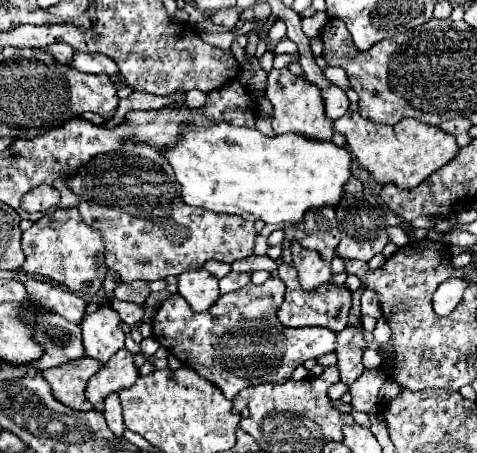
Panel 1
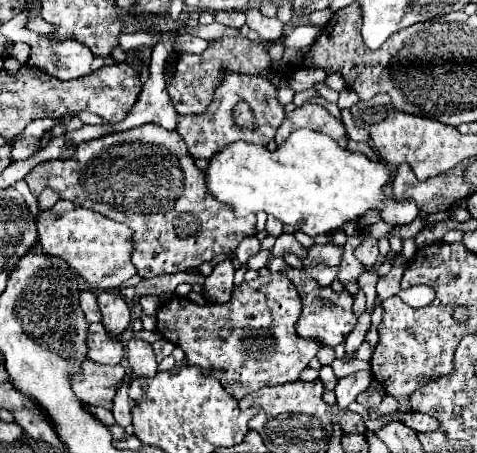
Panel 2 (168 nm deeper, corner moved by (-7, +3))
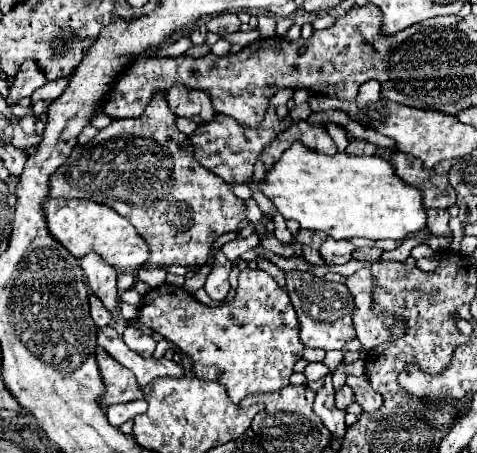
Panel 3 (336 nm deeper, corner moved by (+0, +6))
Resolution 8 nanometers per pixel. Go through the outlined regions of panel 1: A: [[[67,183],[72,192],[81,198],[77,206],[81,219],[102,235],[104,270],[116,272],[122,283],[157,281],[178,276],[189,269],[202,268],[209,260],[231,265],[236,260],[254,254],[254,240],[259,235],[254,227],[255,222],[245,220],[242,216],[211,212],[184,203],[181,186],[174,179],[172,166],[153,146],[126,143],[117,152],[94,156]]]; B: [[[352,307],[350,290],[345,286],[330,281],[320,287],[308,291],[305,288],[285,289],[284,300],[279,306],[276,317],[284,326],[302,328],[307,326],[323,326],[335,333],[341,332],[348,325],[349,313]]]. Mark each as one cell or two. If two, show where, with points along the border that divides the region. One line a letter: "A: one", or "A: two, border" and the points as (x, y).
A: one
B: one

